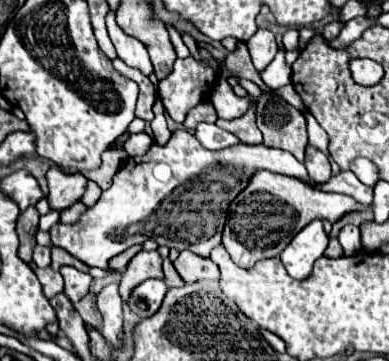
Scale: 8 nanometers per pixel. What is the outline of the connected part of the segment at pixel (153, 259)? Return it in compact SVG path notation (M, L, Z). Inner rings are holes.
M157 250L139 252L129 262L129 266L127 266L125 274L123 274L123 280L119 284L119 294L121 294L123 302L129 300L131 288L137 288L143 280L149 280L149 278L161 278L163 280L165 276L163 276L161 264L163 264L163 258L161 258L161 254Z

